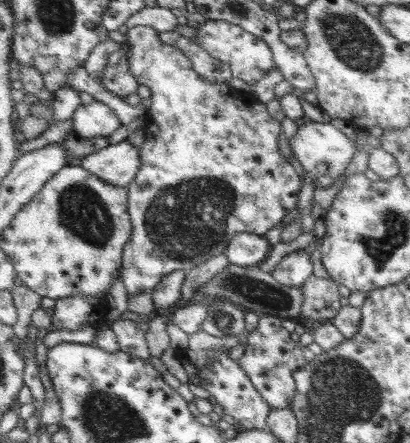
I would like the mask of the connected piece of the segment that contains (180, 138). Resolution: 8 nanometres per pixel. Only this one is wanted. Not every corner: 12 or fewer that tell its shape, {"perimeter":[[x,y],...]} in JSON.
{"perimeter":[[151,26],[127,294],[297,210],[281,126]]}

